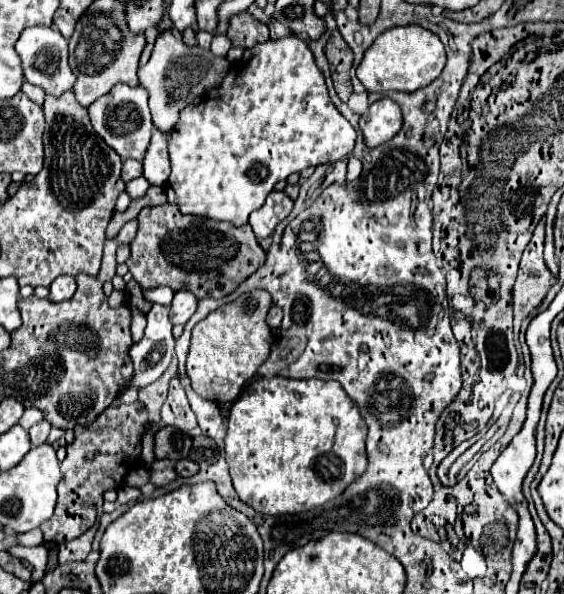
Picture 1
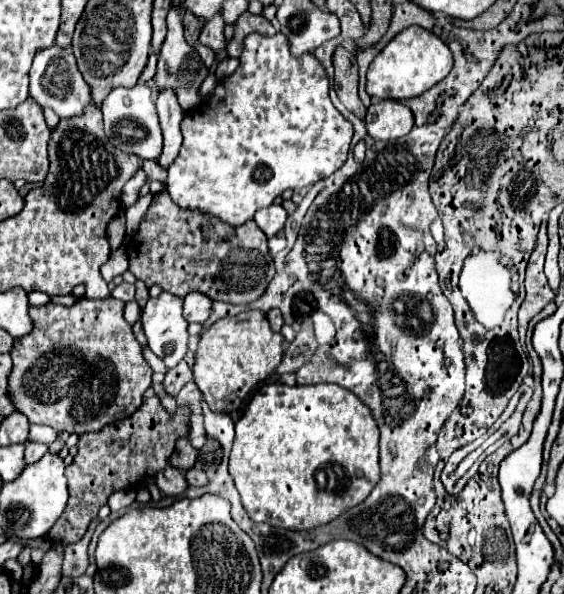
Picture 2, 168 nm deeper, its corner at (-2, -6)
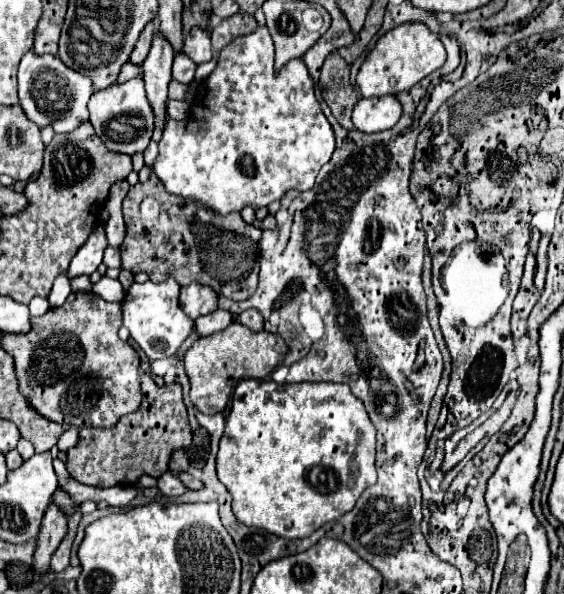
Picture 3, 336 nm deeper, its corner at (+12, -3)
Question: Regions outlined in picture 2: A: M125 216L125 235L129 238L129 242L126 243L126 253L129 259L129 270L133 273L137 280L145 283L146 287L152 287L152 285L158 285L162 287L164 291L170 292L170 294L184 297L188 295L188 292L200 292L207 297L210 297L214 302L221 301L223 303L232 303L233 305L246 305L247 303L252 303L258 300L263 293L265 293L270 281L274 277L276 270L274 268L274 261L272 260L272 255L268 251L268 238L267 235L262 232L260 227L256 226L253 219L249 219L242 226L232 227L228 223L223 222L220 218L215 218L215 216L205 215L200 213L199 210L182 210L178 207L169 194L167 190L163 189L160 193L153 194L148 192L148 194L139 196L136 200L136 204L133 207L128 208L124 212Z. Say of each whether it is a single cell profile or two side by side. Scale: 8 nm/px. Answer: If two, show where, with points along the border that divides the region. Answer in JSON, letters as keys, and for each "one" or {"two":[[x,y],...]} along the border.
{"A":{"two":[[154,194],[146,207],[137,230],[129,238]]}}

